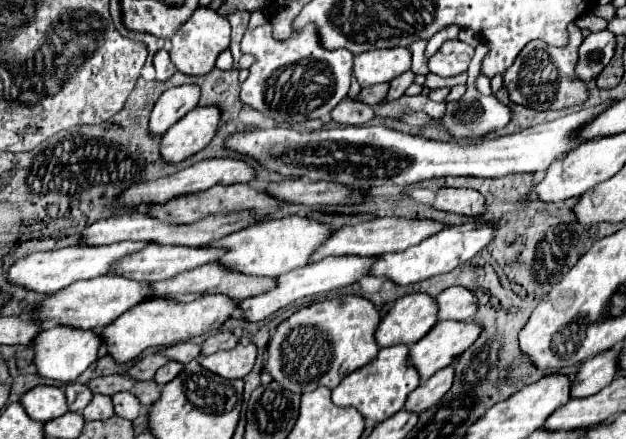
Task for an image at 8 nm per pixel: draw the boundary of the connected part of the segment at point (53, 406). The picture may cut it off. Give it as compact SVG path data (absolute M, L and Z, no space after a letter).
M37 385L33 389L29 389L19 403L25 407L25 413L35 419L35 421L49 421L55 417L61 417L63 413L67 413L67 403L65 403L65 395L59 387L55 385Z

